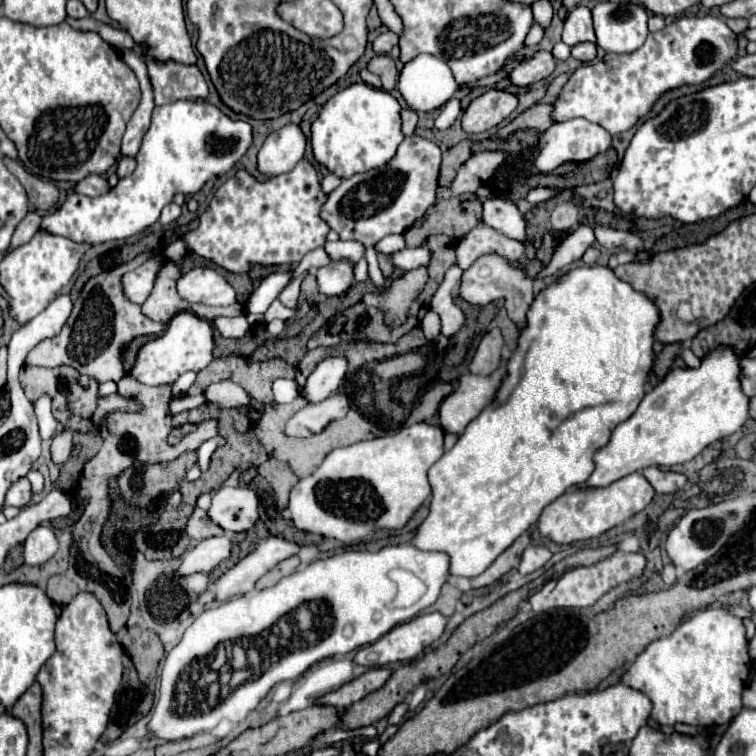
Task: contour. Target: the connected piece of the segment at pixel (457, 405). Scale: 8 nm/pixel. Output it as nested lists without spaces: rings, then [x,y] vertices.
[[[505,360],[491,376],[461,376],[459,388],[449,394],[439,408],[439,422],[445,432],[461,434],[465,426],[495,398],[501,378],[505,376]]]

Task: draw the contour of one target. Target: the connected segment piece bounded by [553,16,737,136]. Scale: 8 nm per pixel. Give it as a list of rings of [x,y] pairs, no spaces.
[[[683,16],[683,18],[675,20],[673,24],[665,26],[663,30],[651,32],[647,36],[645,44],[641,48],[637,48],[635,52],[605,54],[605,58],[599,60],[597,64],[583,64],[581,68],[577,68],[569,76],[569,82],[563,86],[561,96],[553,104],[555,106],[553,120],[563,122],[569,118],[581,116],[581,118],[587,118],[589,122],[603,126],[611,136],[621,134],[621,132],[633,128],[637,124],[637,120],[643,118],[653,108],[653,104],[659,100],[661,94],[675,90],[679,86],[687,86],[687,84],[695,86],[695,84],[709,80],[711,76],[715,76],[717,70],[731,64],[735,54],[737,54],[737,34],[725,24],[723,18],[719,18],[719,16]]]

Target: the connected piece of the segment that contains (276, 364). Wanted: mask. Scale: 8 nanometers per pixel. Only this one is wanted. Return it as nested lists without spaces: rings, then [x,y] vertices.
[[[227,356],[213,360],[203,372],[197,374],[193,386],[189,388],[189,394],[199,394],[199,390],[205,390],[207,384],[215,382],[215,374],[221,374],[221,368],[225,372],[225,378],[239,384],[247,394],[259,404],[259,406],[273,406],[273,392],[271,382],[275,378],[295,378],[295,370],[291,364],[287,364],[283,358],[273,358],[265,362],[251,362],[245,356]]]

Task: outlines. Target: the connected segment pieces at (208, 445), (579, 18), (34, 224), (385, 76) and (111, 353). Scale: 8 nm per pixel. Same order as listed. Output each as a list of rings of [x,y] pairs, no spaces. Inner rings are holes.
[[[217,434],[215,438],[211,438],[211,440],[207,440],[199,450],[197,450],[197,454],[199,454],[199,460],[197,460],[197,464],[201,466],[201,470],[207,470],[207,466],[209,466],[209,460],[211,460],[211,454],[215,452],[215,448],[219,446],[219,440],[225,440],[221,434]]]
[[[577,6],[569,12],[563,28],[563,42],[567,46],[575,46],[579,42],[595,42],[591,10],[585,6]]]
[[[29,212],[29,214],[25,216],[25,220],[17,226],[17,232],[15,232],[13,240],[11,240],[11,250],[15,250],[15,248],[27,244],[27,242],[31,240],[31,236],[35,236],[35,232],[37,232],[39,228],[41,228],[41,216],[35,214],[35,212]]]
[[[375,54],[369,62],[367,62],[367,70],[377,74],[383,82],[383,88],[387,92],[391,92],[395,86],[397,86],[397,68],[395,68],[395,62],[389,58],[389,56],[381,56],[381,54]]]
[[[153,250],[141,252],[131,262],[89,278],[85,282],[85,286],[81,288],[77,300],[73,302],[71,316],[69,316],[67,324],[63,326],[63,330],[55,338],[41,342],[37,348],[33,348],[27,356],[27,364],[45,366],[45,368],[57,368],[57,366],[69,364],[69,366],[77,368],[81,374],[95,378],[99,384],[109,382],[109,380],[119,382],[125,376],[125,368],[121,362],[123,346],[137,336],[161,334],[165,330],[165,324],[145,318],[141,312],[141,306],[125,300],[123,290],[121,290],[121,274],[141,266],[153,254],[155,254]]]

